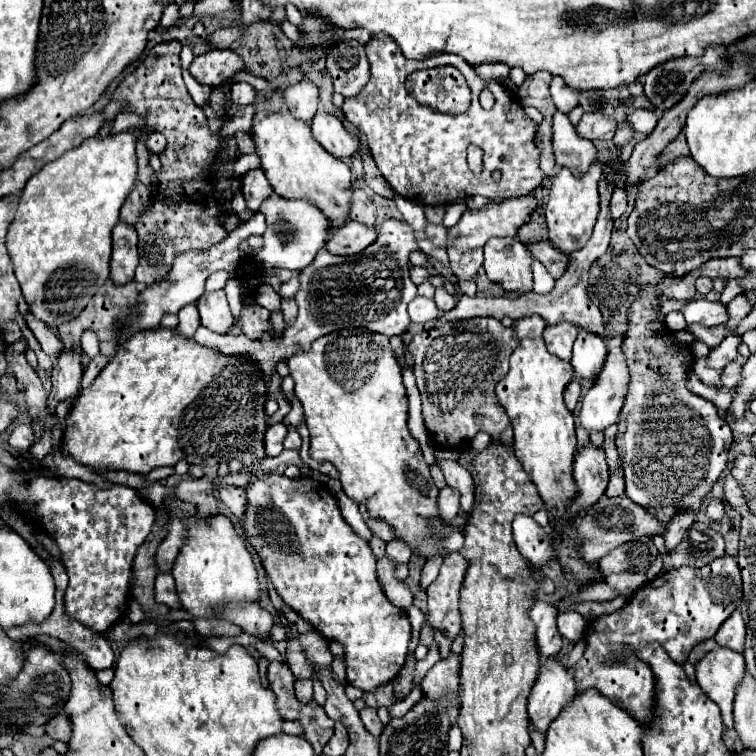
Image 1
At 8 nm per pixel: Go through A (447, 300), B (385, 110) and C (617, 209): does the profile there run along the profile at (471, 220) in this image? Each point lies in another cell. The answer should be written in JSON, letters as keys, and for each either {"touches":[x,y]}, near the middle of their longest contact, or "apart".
{"A":"apart","B":{"touches":[518,196]},"C":"apart"}

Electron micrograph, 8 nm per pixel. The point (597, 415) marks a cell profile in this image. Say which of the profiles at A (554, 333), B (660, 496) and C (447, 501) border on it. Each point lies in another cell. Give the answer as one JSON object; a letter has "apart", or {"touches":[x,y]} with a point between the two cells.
{"A":"apart","B":{"touches":[627,384]},"C":"apart"}

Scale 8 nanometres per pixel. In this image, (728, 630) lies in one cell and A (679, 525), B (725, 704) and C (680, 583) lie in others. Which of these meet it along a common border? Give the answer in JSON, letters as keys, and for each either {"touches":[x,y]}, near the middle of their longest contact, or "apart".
{"A":"apart","B":{"touches":[729,648]},"C":{"touches":[723,622]}}

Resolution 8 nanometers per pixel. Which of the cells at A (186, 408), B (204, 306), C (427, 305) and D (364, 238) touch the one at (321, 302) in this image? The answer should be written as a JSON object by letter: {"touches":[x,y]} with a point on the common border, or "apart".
{"A":{"touches":[234,355]},"B":{"touches":[213,331]},"C":{"touches":[407,308]},"D":{"touches":[356,253]}}

